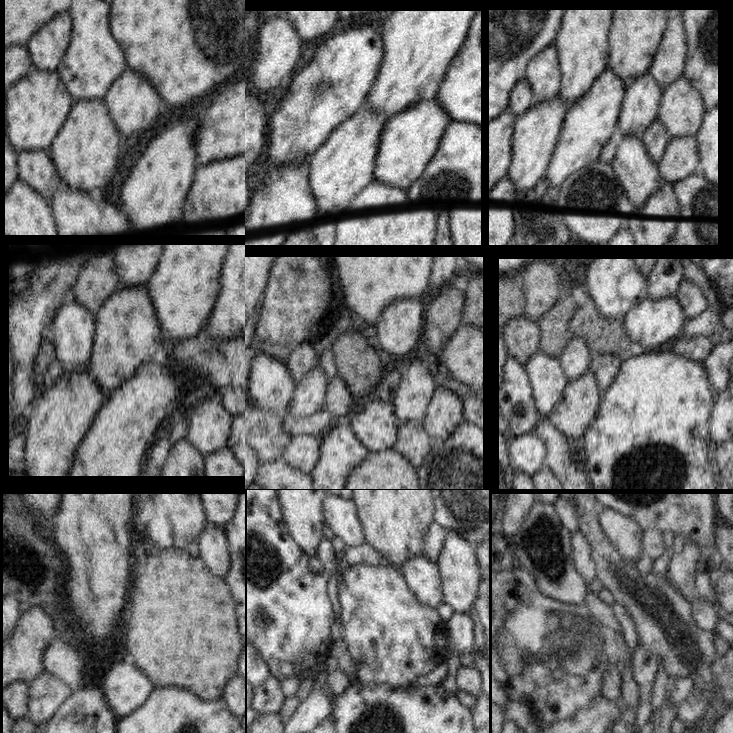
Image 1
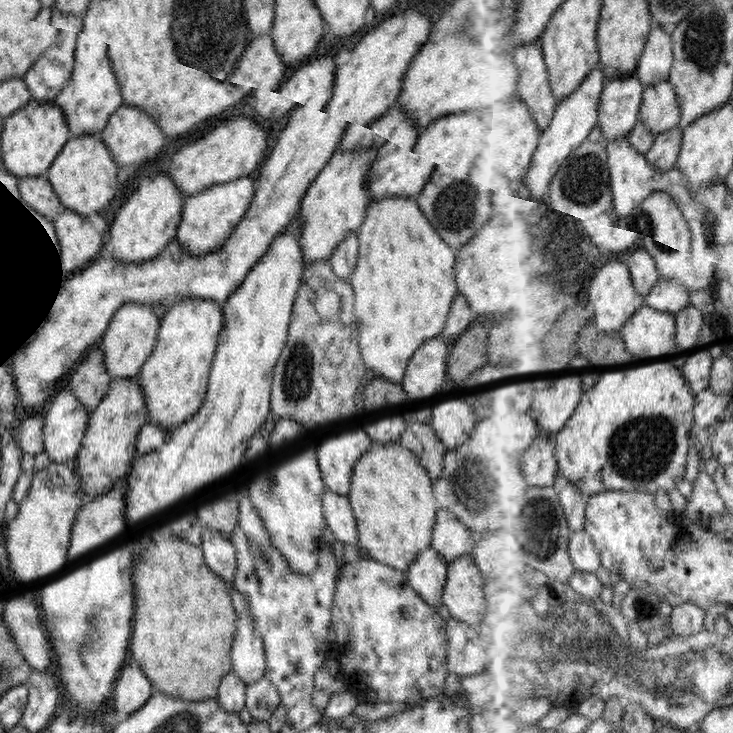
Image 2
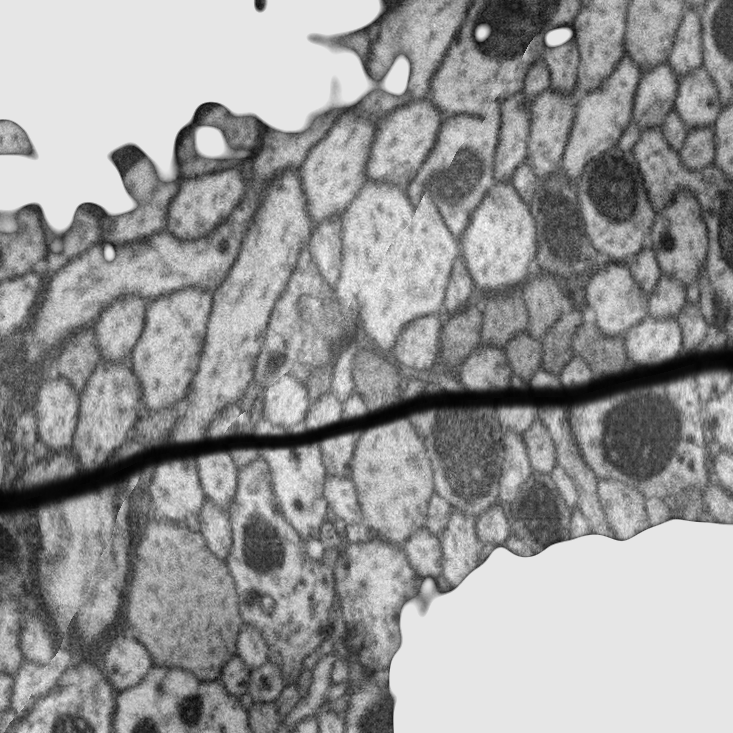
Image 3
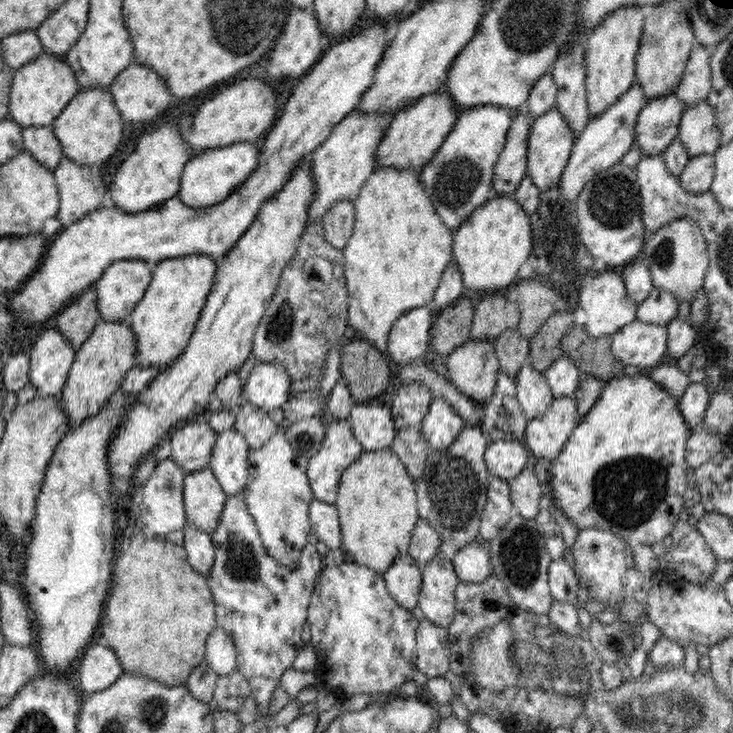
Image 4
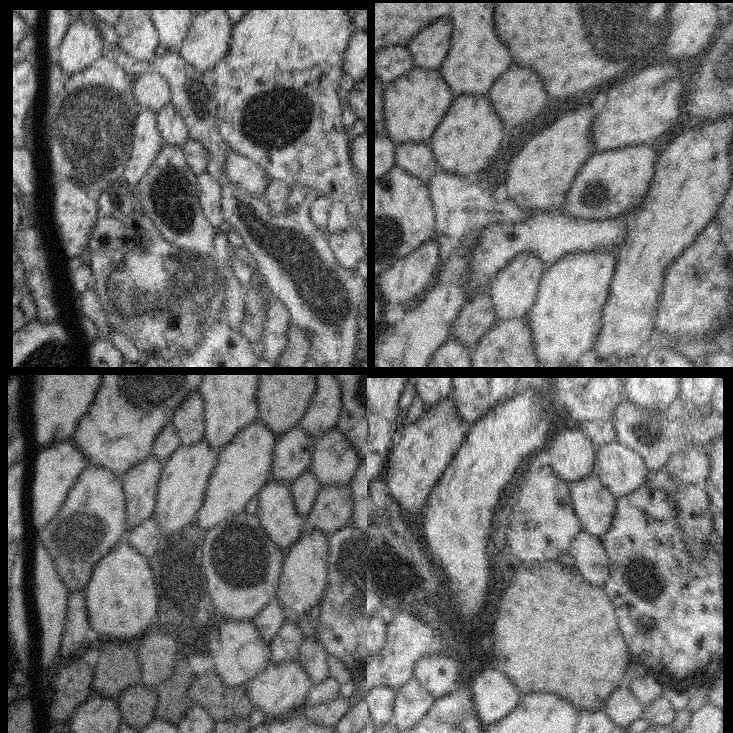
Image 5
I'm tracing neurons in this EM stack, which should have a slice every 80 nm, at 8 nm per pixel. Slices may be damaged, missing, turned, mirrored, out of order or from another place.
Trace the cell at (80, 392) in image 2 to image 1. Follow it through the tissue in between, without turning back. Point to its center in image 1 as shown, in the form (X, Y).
(98, 279)

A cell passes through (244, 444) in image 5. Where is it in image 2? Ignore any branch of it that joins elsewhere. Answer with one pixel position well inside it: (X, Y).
(573, 120)

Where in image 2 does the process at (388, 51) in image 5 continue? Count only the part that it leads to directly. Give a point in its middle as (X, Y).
(7, 99)

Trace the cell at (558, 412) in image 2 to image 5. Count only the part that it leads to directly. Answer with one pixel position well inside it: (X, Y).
(209, 40)

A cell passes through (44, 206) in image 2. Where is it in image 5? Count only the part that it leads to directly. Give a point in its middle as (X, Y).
(417, 159)

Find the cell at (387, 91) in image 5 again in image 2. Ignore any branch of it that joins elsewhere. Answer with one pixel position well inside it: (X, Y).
(30, 139)

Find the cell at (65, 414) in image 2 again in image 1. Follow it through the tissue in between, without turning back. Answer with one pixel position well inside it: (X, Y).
(73, 332)

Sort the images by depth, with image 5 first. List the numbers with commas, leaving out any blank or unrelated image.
5, 1, 3, 4, 2

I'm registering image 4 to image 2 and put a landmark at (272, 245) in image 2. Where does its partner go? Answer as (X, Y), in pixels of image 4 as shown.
(265, 211)

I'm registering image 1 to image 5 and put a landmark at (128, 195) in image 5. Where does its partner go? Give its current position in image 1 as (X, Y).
(509, 550)

